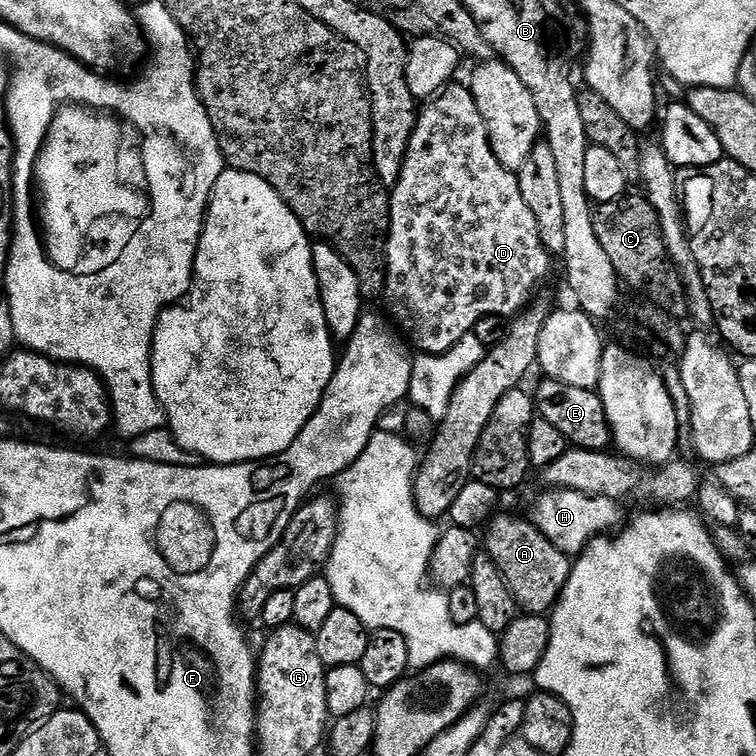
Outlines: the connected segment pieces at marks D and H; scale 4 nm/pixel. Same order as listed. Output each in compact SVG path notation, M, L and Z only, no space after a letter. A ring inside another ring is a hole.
M459 82L449 84L439 96L432 97L419 109L412 137L408 140L400 181L390 192L388 273L382 297L383 303L388 303L387 315L394 321L395 327L407 337L417 353L441 355L455 346L464 335L475 333L478 328L476 323L479 320L484 320L487 316L512 318L529 307L537 295L536 287L547 278L548 271L552 268L552 260L553 257L542 246L542 238L538 234L538 222L534 222L534 214L530 211L530 206L526 206L526 198L522 198L519 175L515 171L504 168L490 146L486 122L482 118L482 110L478 110L478 102L474 102L471 87L464 85L463 88Z
M558 488L555 490L544 490L544 493L536 500L532 508L530 519L558 550L562 550L570 557L577 557L587 548L591 540L601 539L611 528L619 529L622 524L620 520L621 505L610 498L582 494L578 490L569 488Z

